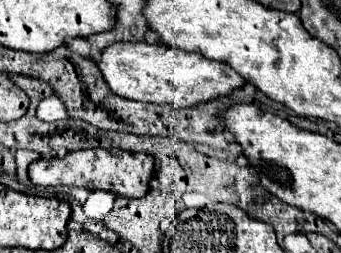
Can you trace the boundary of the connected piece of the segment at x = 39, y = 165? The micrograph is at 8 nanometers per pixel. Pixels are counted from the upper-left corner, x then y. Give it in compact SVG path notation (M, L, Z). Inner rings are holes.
M80 149L70 151L66 157L38 159L28 167L28 177L34 185L74 185L90 191L104 189L120 197L144 197L148 181L154 175L154 157L148 153L128 153L118 149Z

